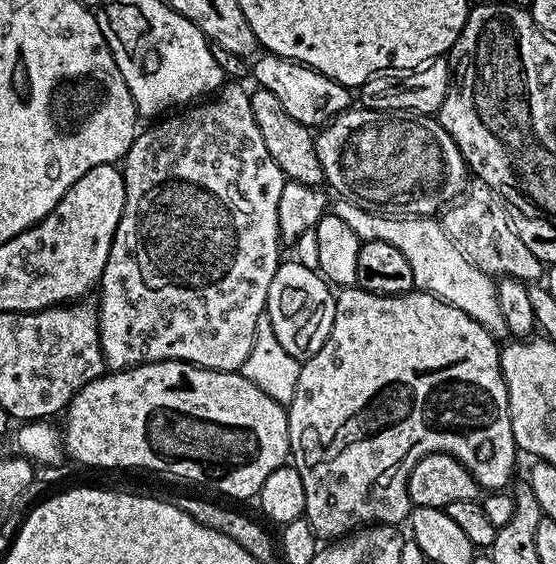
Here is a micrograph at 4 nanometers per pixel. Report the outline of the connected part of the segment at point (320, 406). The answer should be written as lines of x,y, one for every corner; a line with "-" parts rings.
343,287
335,293
335,314
329,339
325,339
317,355
306,358
300,364
297,391
293,391
293,399
290,405
286,406
291,444
289,457
296,471
301,475
301,483
305,486
305,516
316,538
339,539
360,527
376,525
395,527
400,524
398,521
406,522
413,508
407,494
409,471
413,471
415,464
430,453
447,453
450,457
456,457
467,467
475,482
484,490
503,491
512,484
511,472
515,469
517,446
513,439
513,427
509,415
507,384
499,366
501,345
500,342
495,341
498,340
484,325
465,315
465,311
445,303
439,297
434,297
432,293
412,291
390,297
380,293
370,293
358,287

